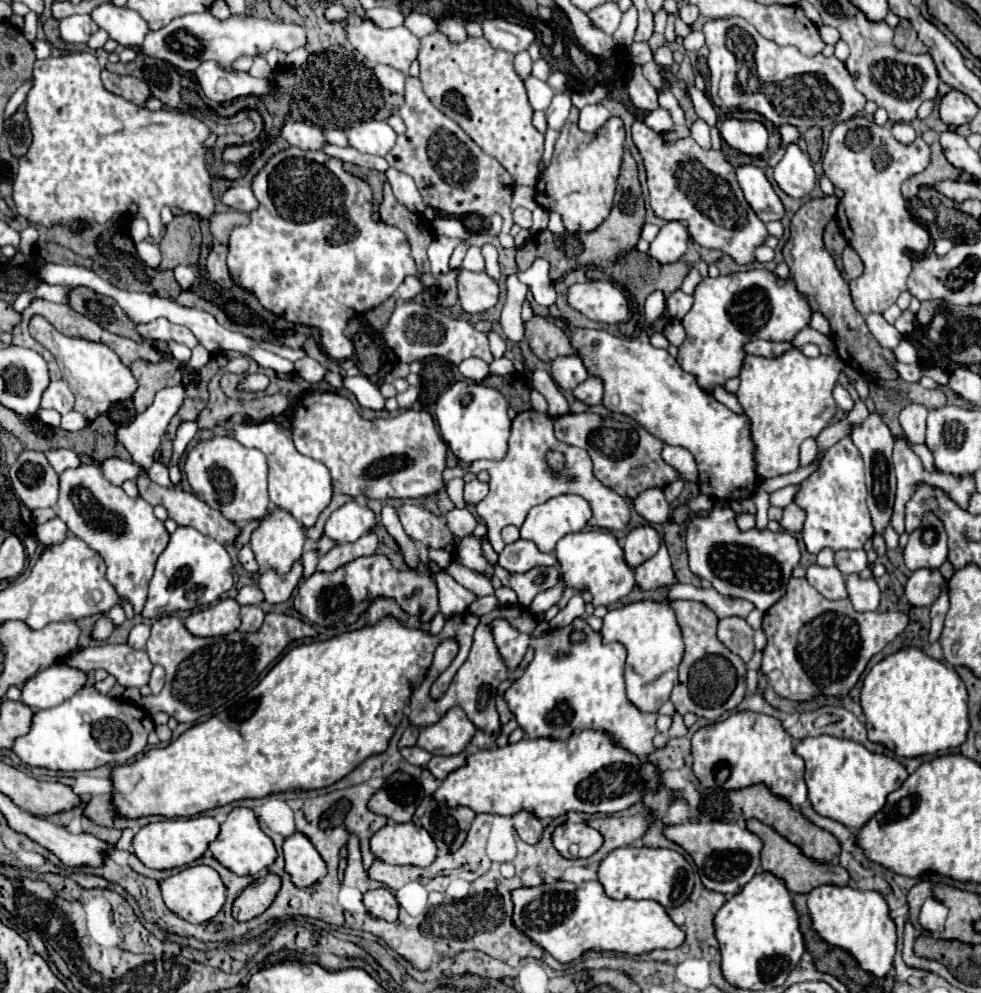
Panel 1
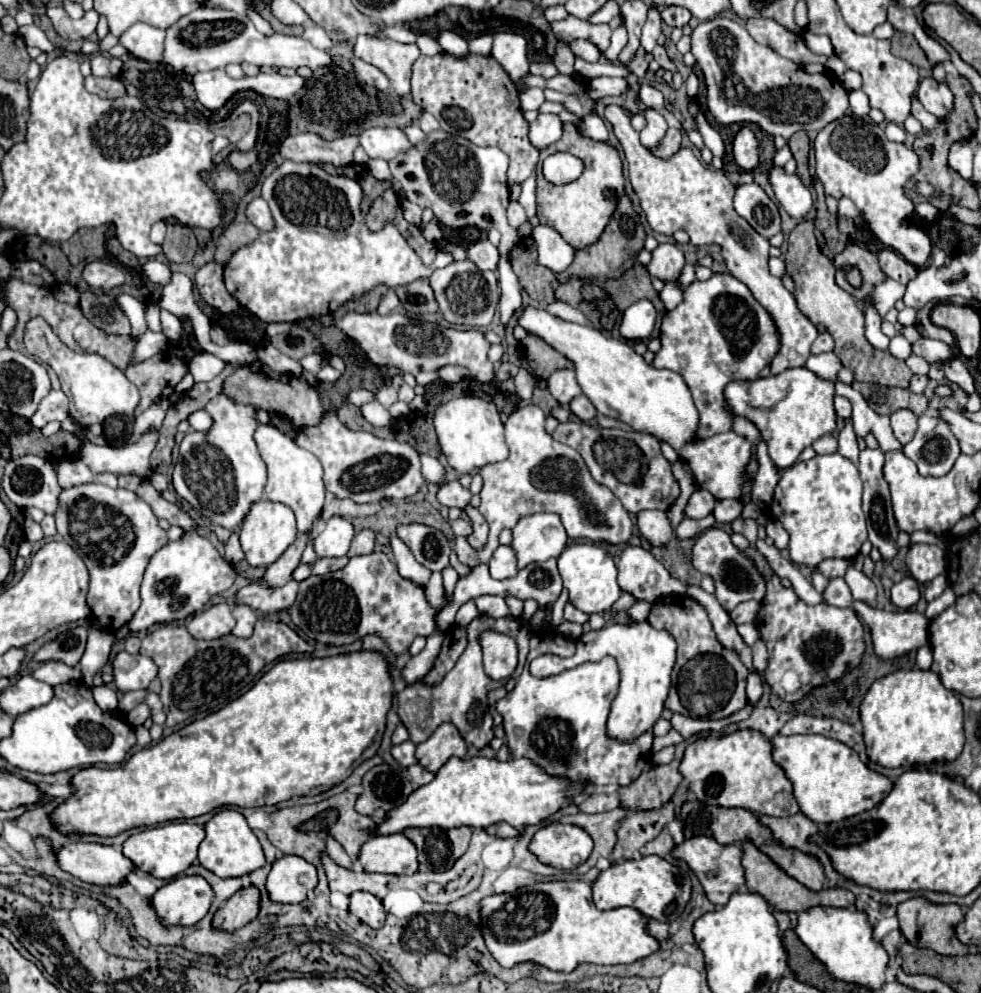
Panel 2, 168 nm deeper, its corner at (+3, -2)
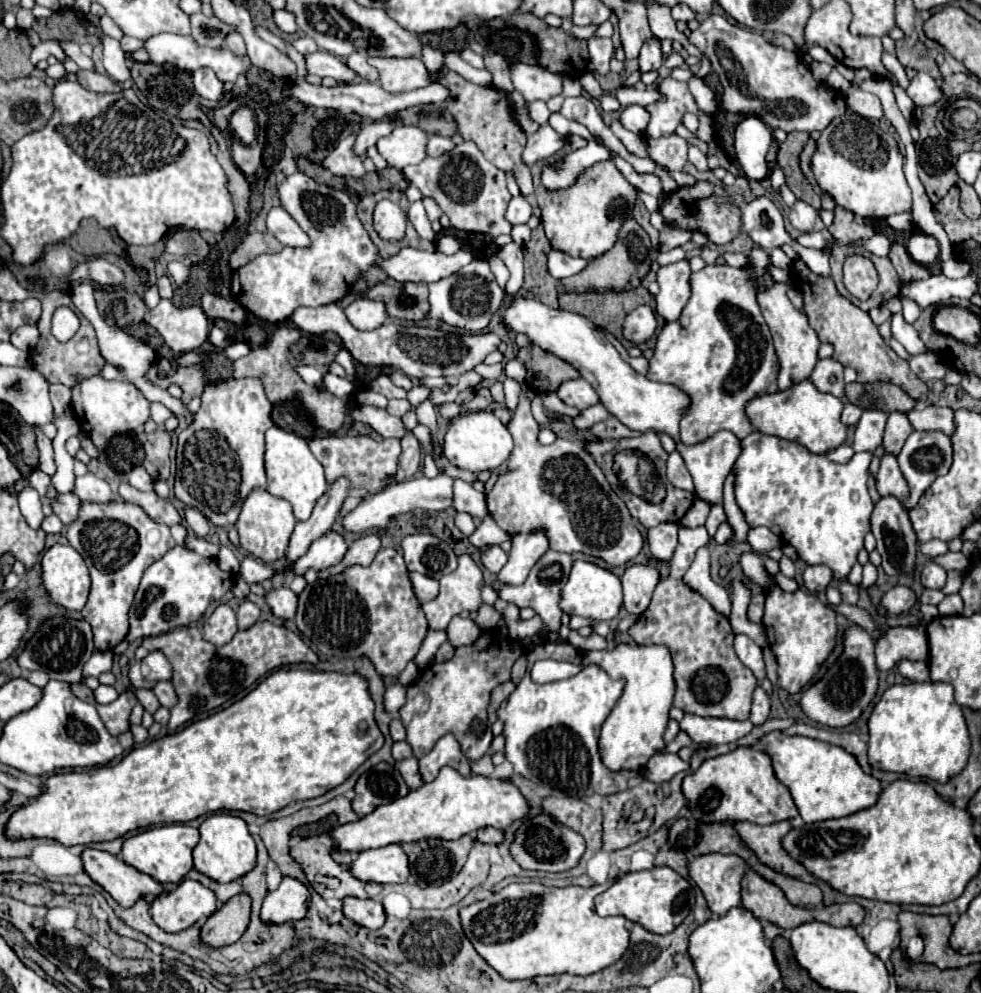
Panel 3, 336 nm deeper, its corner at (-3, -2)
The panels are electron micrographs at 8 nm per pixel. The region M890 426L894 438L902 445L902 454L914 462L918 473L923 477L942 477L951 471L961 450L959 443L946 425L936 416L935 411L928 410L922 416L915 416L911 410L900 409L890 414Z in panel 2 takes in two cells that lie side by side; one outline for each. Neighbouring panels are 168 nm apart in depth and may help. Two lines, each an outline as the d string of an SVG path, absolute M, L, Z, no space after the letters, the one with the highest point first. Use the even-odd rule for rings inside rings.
M900 409L890 414L890 426L894 438L901 445L908 444L917 431L918 417L911 410Z
M933 410L918 416L913 439L902 445L902 454L914 462L923 477L942 477L948 474L959 453L959 443L951 429Z

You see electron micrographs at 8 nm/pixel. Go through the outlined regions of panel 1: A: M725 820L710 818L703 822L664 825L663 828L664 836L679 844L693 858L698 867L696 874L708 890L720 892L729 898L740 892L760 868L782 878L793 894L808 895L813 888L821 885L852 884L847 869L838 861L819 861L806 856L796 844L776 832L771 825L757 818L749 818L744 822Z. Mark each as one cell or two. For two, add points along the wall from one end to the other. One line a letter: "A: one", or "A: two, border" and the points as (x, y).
A: two, border (744, 822), (761, 841), (760, 867)

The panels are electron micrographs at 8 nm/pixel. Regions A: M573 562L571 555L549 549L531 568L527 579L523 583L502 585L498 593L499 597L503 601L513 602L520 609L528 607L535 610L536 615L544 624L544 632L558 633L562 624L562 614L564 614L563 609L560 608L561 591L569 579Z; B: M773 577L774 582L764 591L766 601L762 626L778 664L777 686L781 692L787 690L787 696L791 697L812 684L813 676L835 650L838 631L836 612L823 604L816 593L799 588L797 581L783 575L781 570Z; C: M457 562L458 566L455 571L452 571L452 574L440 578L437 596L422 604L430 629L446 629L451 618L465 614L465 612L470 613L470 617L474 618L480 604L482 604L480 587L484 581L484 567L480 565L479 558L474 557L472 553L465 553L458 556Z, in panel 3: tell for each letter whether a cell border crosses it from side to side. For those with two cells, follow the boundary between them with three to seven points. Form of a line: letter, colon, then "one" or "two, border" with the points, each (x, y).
A: one
B: two, border (774, 580), (784, 591), (793, 591), (798, 588)
C: one

